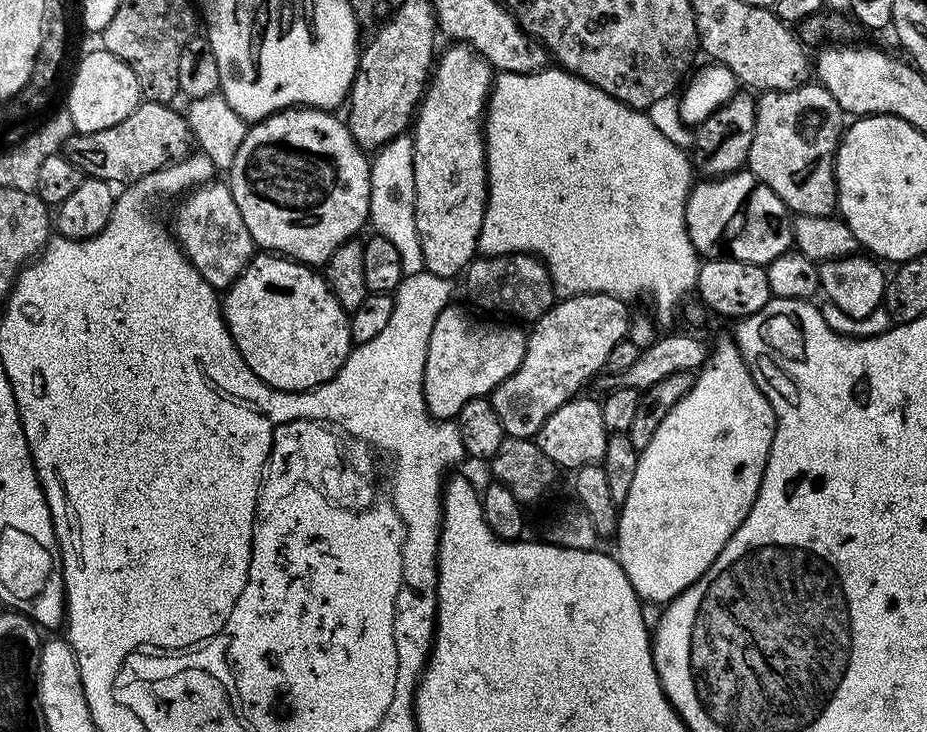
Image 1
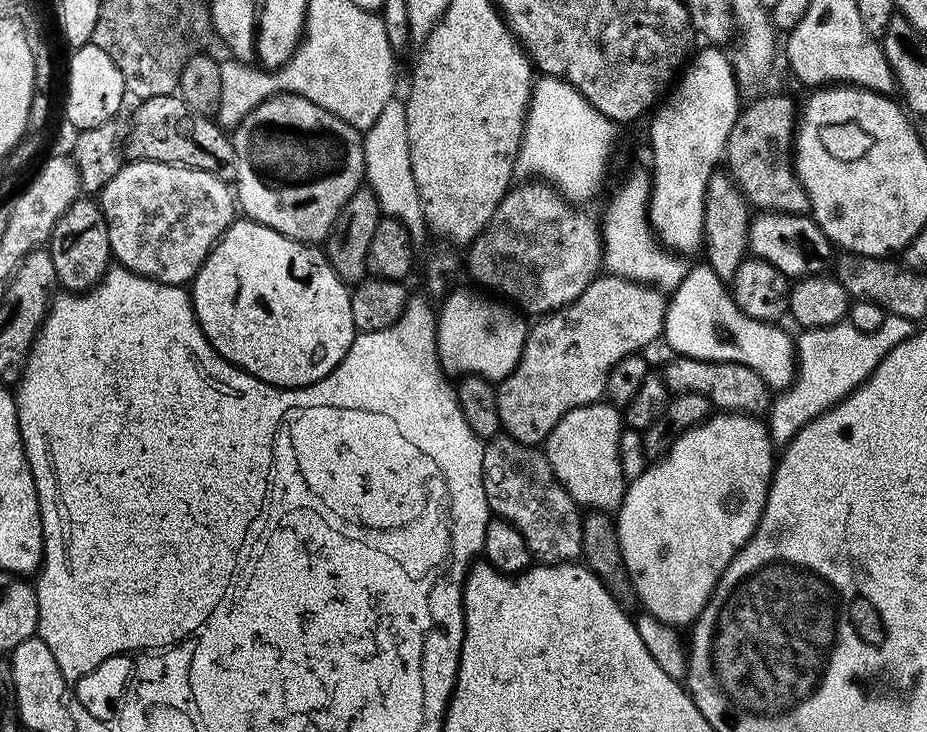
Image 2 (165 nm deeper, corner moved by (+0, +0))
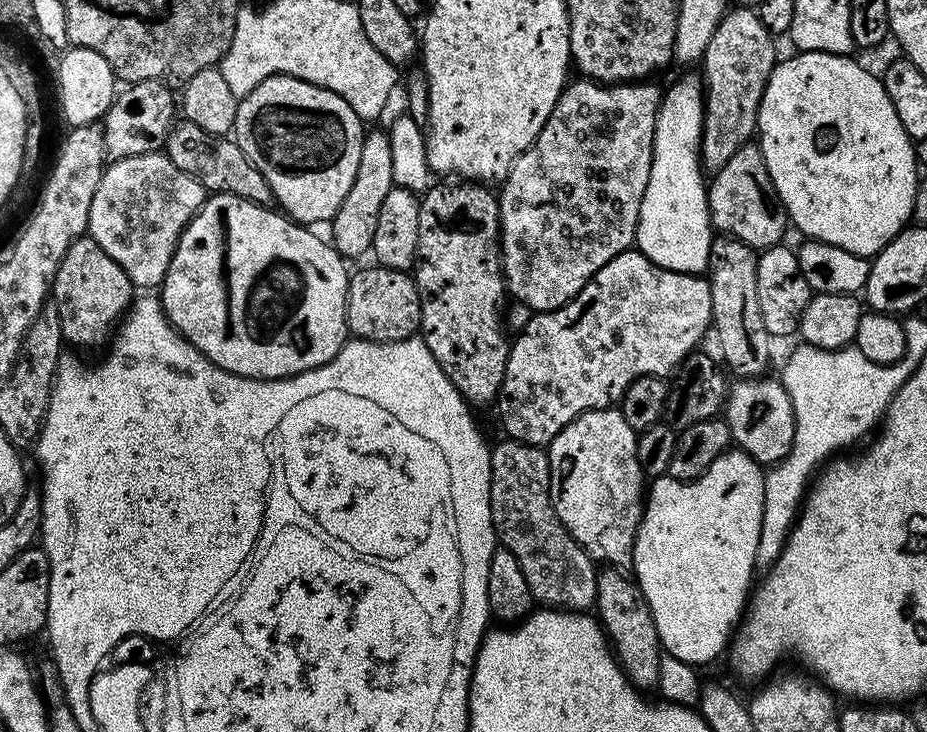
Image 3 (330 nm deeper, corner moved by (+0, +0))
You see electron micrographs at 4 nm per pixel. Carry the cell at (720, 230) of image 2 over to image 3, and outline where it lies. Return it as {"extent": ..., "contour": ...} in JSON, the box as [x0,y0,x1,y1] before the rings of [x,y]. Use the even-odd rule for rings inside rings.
{"extent":[706,235,773,378],"contour":[[[717,235],[712,242],[706,279],[710,286],[712,307],[711,327],[720,343],[720,352],[727,371],[736,378],[760,378],[768,368],[772,356],[773,337],[762,323],[762,309],[758,307],[757,249],[746,246],[732,236]]]}

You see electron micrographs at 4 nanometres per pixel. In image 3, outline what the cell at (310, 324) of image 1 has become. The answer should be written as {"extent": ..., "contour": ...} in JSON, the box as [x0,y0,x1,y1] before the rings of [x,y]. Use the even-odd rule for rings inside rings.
{"extent":[158,192,349,380],"contour":[[[229,192],[212,194],[204,201],[204,205],[192,215],[192,219],[184,225],[184,233],[176,244],[174,254],[170,258],[170,266],[164,272],[164,283],[158,289],[158,299],[164,307],[166,318],[176,330],[196,347],[196,349],[210,362],[214,362],[222,370],[230,374],[245,376],[251,380],[287,380],[290,376],[297,376],[315,368],[321,368],[330,362],[342,350],[342,346],[349,339],[348,323],[346,322],[346,298],[348,297],[348,277],[345,257],[341,256],[327,239],[315,236],[311,227],[298,224],[295,220],[279,211],[271,212],[271,207],[255,204]]]}

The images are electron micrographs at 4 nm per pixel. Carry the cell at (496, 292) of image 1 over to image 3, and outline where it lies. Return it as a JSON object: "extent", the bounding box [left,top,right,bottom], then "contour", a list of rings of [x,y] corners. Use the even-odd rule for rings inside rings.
{"extent":[498,78,661,313],"contour":[[[587,78],[574,80],[558,98],[538,138],[534,138],[532,145],[516,159],[510,174],[498,188],[500,267],[504,283],[511,299],[532,309],[533,313],[549,312],[570,302],[610,258],[633,247],[642,194],[646,194],[646,182],[650,182],[661,85],[653,82],[598,84]]]}

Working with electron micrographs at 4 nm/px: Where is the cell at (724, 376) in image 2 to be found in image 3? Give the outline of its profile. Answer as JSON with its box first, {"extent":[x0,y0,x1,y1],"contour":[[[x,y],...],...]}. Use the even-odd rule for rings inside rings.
{"extent":[722,378,794,466],"contour":[[[736,378],[731,381],[722,413],[727,420],[735,447],[750,454],[754,462],[773,466],[786,458],[794,443],[794,406],[781,381],[774,378]]]}

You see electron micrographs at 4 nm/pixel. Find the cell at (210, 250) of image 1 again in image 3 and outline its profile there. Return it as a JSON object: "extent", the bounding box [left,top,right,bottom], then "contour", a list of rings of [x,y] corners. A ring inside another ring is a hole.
{"extent":[87,152,206,290],"contour":[[[151,152],[134,158],[111,161],[100,175],[94,198],[90,202],[87,235],[92,237],[140,290],[156,290],[164,283],[164,272],[170,266],[176,244],[184,233],[184,225],[204,205],[206,190],[190,174],[178,170],[174,162],[163,152]]]}

